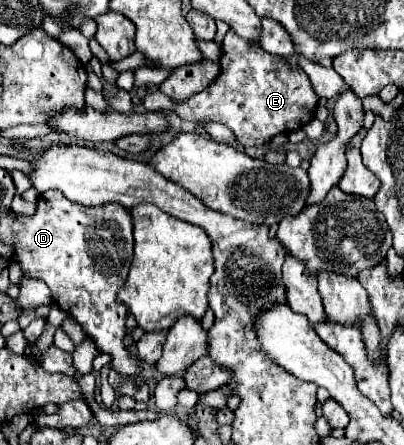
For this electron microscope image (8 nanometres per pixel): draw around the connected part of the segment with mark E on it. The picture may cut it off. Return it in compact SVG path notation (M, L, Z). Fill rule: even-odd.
M229 30L223 38L221 72L204 90L189 100L175 104L163 92L157 92L157 110L169 108L183 120L205 120L229 126L241 146L261 146L275 134L289 134L315 118L319 96L309 76L301 68L291 68L285 58L271 56L257 42L243 40Z

